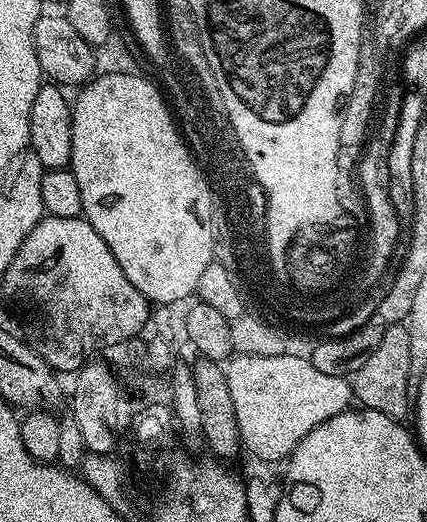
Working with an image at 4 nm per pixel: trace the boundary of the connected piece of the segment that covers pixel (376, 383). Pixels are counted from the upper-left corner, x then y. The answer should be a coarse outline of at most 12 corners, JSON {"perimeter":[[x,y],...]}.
{"perimeter":[[386,326],[371,357],[351,376],[366,411],[401,421],[411,400],[411,337]]}

